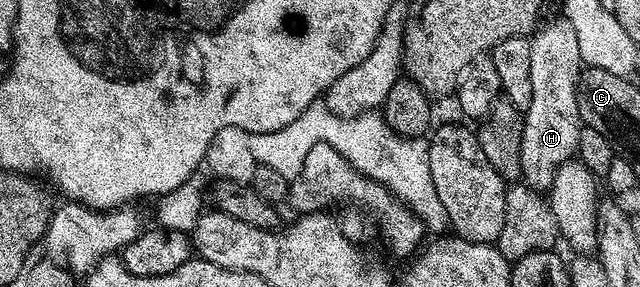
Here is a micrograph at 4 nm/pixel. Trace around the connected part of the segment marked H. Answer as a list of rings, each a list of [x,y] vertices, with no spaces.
[[[566,22],[541,25],[531,37],[530,44],[530,88],[533,95],[530,107],[523,111],[522,148],[520,149],[520,169],[523,181],[535,191],[547,191],[553,182],[554,172],[562,163],[575,157],[579,134],[582,127],[578,112],[576,84],[582,68],[578,52],[578,38]]]

